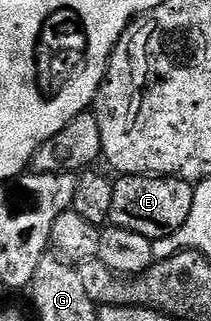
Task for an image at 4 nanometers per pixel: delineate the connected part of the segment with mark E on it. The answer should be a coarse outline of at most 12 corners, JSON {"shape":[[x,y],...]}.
{"shape":[[178,176],[113,180],[112,227],[148,240],[187,222],[194,185]]}

